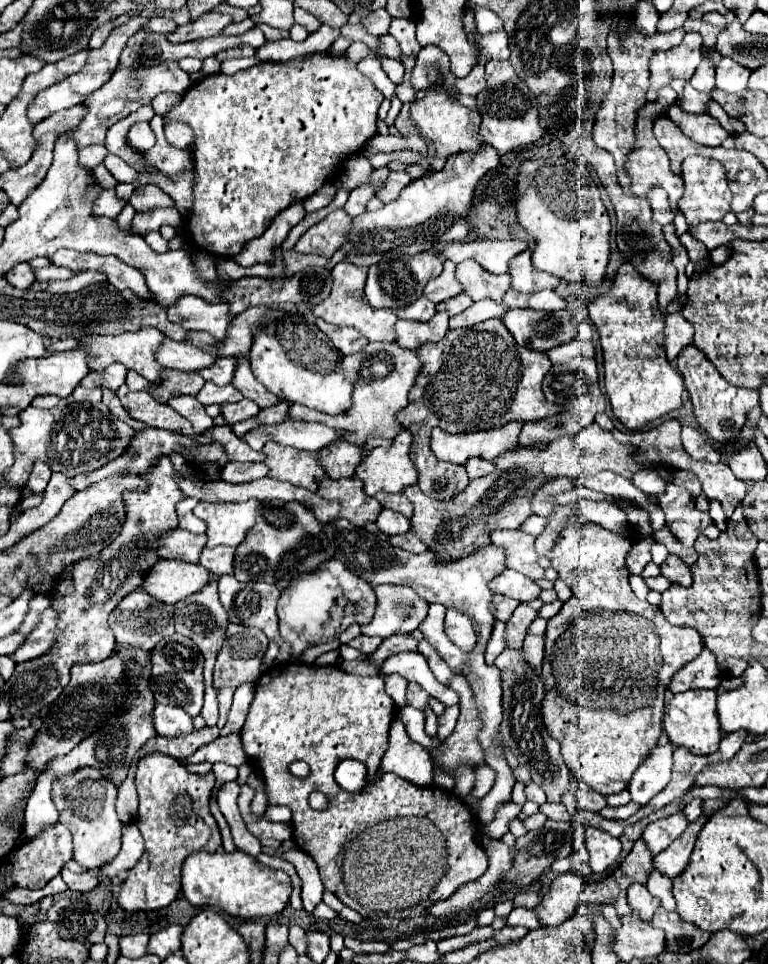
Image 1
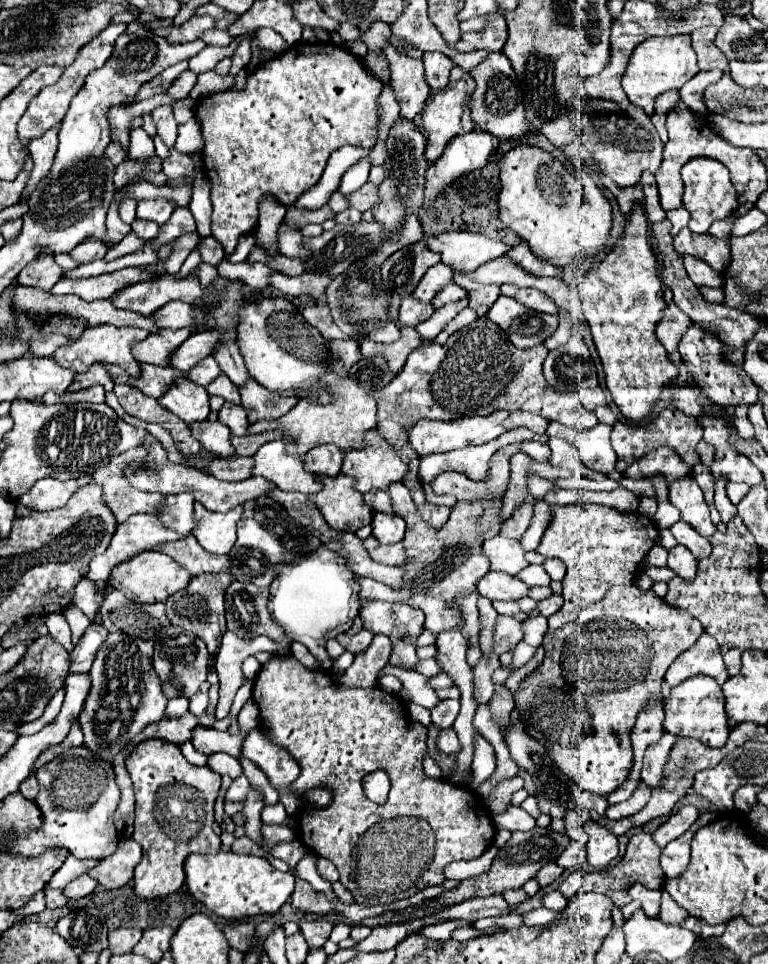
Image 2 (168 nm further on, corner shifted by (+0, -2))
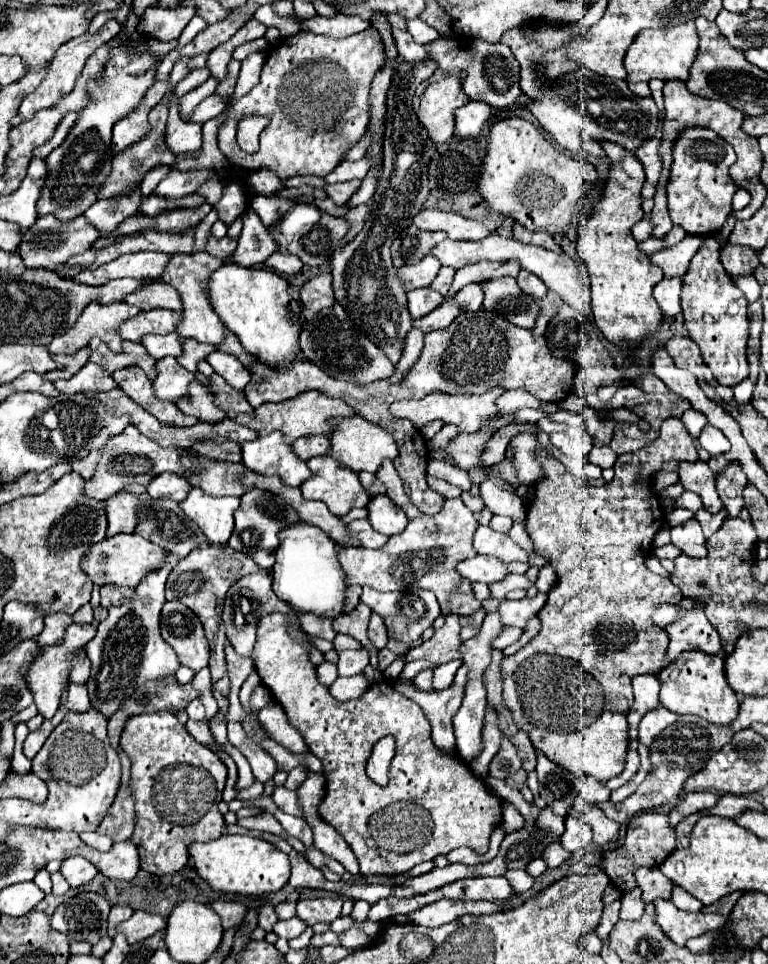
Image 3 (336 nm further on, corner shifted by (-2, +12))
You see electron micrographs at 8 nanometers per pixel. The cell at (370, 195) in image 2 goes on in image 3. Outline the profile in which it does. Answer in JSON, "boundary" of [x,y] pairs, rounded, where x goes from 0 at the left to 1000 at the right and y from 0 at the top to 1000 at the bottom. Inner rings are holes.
{"boundary":[[[454,187],[447,191],[426,191],[423,199],[426,199],[426,205],[431,205],[439,214],[447,214],[465,195],[467,195],[467,187]]]}

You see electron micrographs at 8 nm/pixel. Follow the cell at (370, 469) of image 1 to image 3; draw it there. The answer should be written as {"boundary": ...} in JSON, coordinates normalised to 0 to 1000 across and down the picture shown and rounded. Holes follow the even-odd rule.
{"boundary":[[[465,429],[454,432],[454,434],[439,434],[439,436],[434,436],[434,440],[436,440],[436,444],[428,450],[428,459],[431,459],[428,473],[436,475],[439,479],[447,479],[447,483],[457,485],[460,490],[491,490],[499,475],[514,477],[520,471],[517,461],[504,446],[473,436]]]}

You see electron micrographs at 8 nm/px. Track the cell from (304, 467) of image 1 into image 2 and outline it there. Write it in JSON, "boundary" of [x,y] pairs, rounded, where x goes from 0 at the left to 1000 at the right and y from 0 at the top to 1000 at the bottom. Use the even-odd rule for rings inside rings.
{"boundary":[[[368,456],[342,461],[329,475],[329,494],[342,494],[358,500],[366,508],[384,508],[397,512],[410,512],[418,508],[413,496],[397,488],[395,475],[376,471]]]}

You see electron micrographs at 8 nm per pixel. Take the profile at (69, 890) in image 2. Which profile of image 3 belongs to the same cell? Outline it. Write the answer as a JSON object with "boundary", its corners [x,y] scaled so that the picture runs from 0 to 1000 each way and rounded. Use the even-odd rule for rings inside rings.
{"boundary":[[[90,888],[79,896],[79,907],[85,909],[85,913],[95,921],[103,921],[103,919],[108,919],[124,911],[126,900],[116,892],[111,892],[108,888]]]}

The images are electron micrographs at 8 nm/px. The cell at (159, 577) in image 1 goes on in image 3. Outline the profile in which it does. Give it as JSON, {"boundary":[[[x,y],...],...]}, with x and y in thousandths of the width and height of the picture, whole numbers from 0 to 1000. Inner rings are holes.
{"boundary":[[[150,554],[145,558],[134,558],[105,581],[108,593],[121,602],[121,606],[137,608],[137,606],[150,606],[150,608],[168,608],[176,610],[176,606],[184,604],[186,595],[204,591],[212,585],[212,571],[210,566],[202,566],[199,562],[191,562],[181,554]]]}

